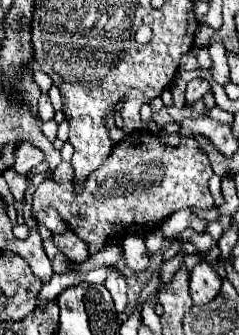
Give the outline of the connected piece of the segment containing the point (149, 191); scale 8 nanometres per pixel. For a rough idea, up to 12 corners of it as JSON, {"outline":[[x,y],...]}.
{"outline":[[135,131],[81,187],[71,163],[33,193],[95,255],[171,213],[213,207],[195,139]]}

